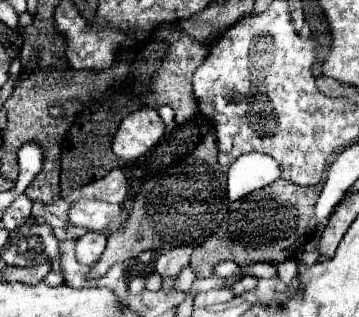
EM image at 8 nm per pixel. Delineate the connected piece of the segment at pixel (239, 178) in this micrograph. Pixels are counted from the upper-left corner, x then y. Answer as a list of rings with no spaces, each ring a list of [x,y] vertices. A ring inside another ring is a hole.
[[[249,152],[239,156],[227,172],[227,196],[231,202],[251,194],[281,178],[279,164],[261,152]]]

